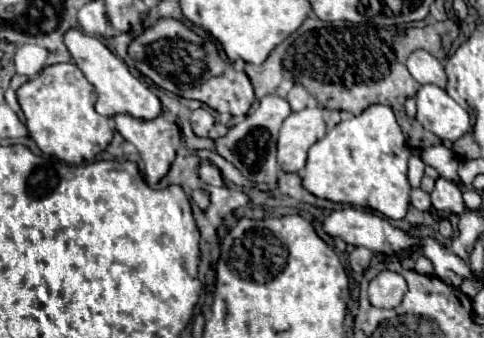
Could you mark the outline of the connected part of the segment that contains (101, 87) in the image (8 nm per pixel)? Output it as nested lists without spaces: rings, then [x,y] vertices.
[[[70,28],[64,34],[64,44],[74,60],[74,64],[84,72],[84,76],[88,78],[90,84],[94,84],[96,88],[96,112],[102,116],[112,118],[114,114],[130,114],[142,120],[152,120],[156,116],[160,116],[162,106],[158,96],[138,78],[134,78],[128,70],[128,66],[124,64],[124,60],[120,60],[118,56],[114,56],[110,52],[110,48],[106,44],[102,44],[96,36],[88,36],[84,32],[80,32],[78,28]]]

